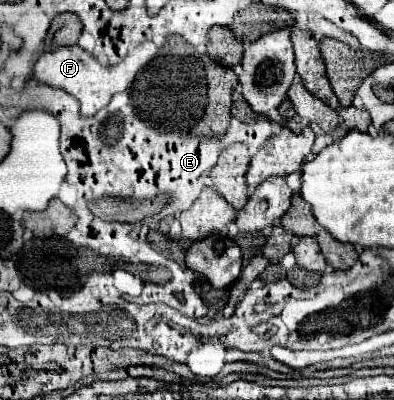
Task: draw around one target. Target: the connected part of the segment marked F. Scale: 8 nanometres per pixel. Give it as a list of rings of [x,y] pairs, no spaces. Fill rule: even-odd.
[[[145,41],[137,49],[133,49],[121,63],[111,65],[111,67],[103,67],[103,65],[97,63],[97,59],[93,55],[83,51],[79,45],[59,47],[51,53],[43,53],[37,59],[31,79],[39,81],[39,83],[45,83],[49,87],[67,91],[69,95],[73,95],[79,101],[81,117],[93,117],[99,109],[103,109],[111,101],[111,97],[115,93],[125,91],[133,83],[135,75],[155,57],[155,53],[157,53],[157,45],[153,41]]]

